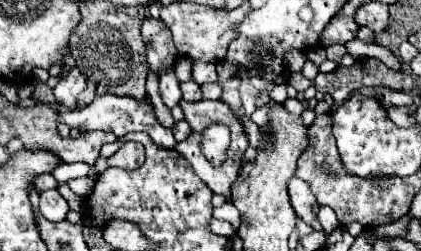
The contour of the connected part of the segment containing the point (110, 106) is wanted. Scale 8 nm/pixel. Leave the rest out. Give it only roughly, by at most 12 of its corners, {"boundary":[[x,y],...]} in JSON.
{"boundary":[[96,94],[94,102],[58,112],[80,132],[116,136],[146,132],[160,148],[174,148],[172,130],[152,104]]}

